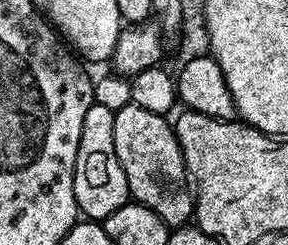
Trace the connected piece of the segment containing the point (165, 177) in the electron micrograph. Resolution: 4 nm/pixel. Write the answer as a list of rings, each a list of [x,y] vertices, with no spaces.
[[[126,102],[114,113],[114,141],[116,158],[124,166],[131,197],[148,206],[167,226],[189,225],[194,214],[195,193],[171,121]]]

